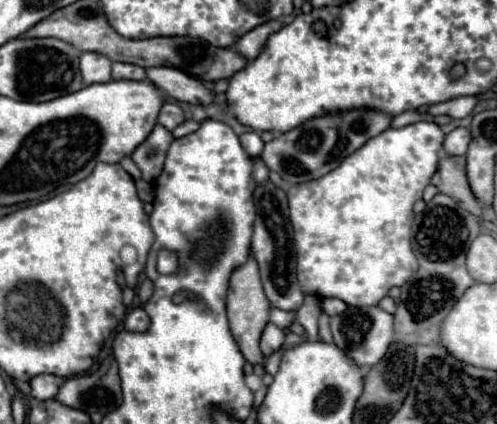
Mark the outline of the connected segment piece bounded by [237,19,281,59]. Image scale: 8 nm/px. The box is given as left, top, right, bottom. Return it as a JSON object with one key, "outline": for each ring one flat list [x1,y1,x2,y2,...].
{"outline":[[277,19,273,21,267,21,255,29,251,29,247,35,243,35,239,41,237,41,237,51,247,57,247,59,255,59,267,45,267,37,271,33,275,33,277,29,281,29,281,23]]}

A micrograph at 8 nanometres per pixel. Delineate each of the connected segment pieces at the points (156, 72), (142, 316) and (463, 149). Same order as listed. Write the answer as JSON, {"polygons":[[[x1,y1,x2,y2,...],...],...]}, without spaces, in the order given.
{"polygons":[[[149,67,145,69,149,83,153,83,157,89,161,89,165,95,183,101,183,103,211,103,213,93,205,89,201,81,195,77,189,77,187,73,181,73,181,69,173,67]],[[137,307,127,313,123,327,125,327,125,331,145,331,149,327,149,315,141,307]],[[457,127,457,129,453,129,453,131,445,137,443,151,449,153,449,155,463,155,463,153,467,153,469,141,471,141,471,133,469,133,469,129,465,129,465,127]]]}

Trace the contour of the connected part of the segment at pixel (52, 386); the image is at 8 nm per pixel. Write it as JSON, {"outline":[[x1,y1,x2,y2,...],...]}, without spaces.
{"outline":[[35,375,29,383,31,383,31,395,39,401,45,399,53,399,57,395,57,389,63,385,65,379,61,377,53,377,53,375]]}

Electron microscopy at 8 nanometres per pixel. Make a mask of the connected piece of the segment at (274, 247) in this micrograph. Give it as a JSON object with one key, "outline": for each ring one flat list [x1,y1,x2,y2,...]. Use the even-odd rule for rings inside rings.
{"outline":[[259,183,255,193,255,225,253,225,253,243,251,251,257,257,265,295,273,307,285,311,297,311,303,303,303,291,297,283,295,275,295,247,293,247,293,229,289,223,289,209,287,209,287,191,277,187,275,183]]}

